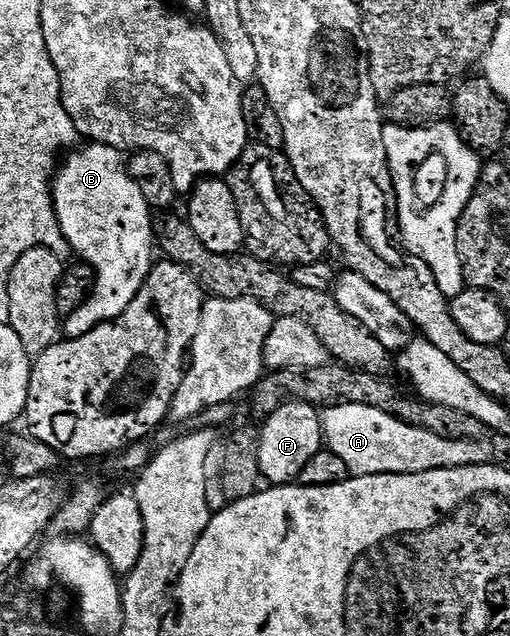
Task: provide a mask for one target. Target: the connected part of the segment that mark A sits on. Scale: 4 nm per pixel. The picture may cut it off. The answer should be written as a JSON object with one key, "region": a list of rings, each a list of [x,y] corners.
{"region":[[[362,404],[329,406],[323,411],[322,421],[327,449],[332,450],[334,456],[340,457],[346,463],[349,475],[357,478],[479,466],[486,458],[483,441],[446,440],[442,436],[434,436],[434,432],[402,424],[402,420],[386,416],[386,412],[378,412],[378,408],[366,408]]]}

